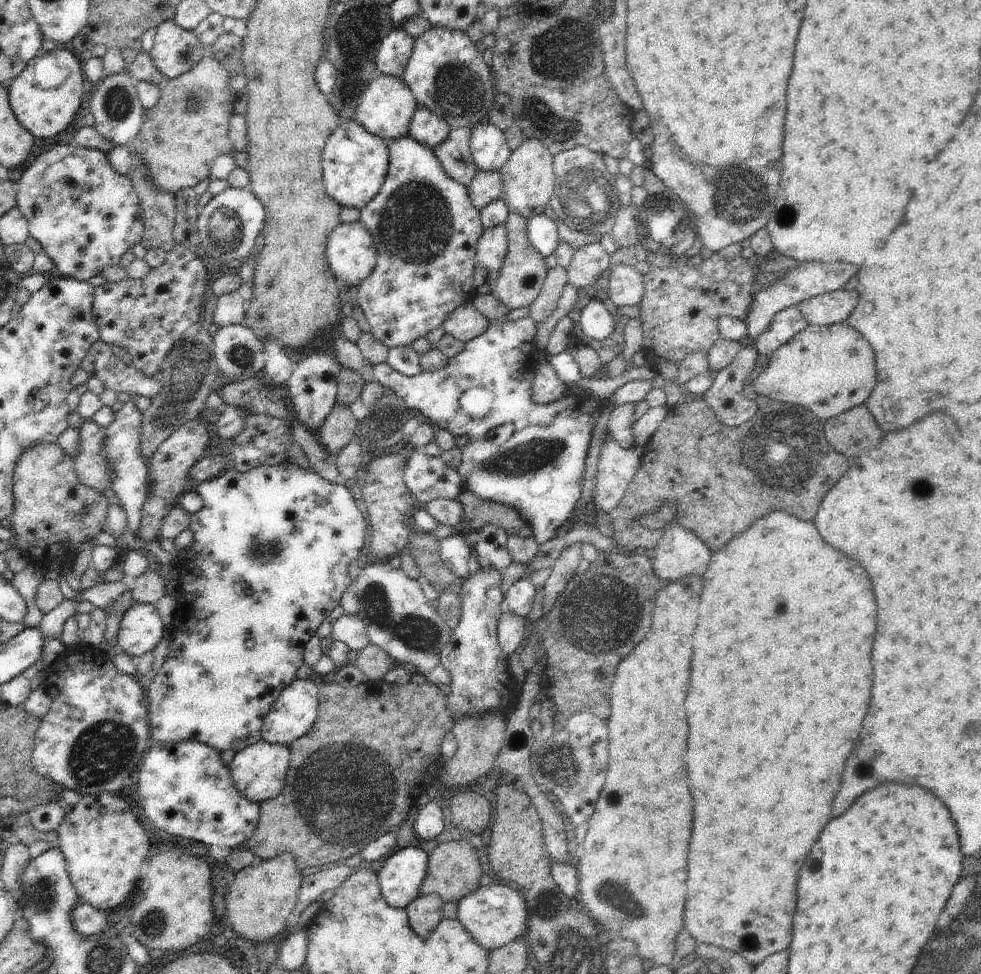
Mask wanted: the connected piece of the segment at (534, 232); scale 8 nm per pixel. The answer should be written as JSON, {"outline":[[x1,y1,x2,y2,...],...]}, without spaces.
{"outline":[[547,212,527,219,527,233,531,245,543,257,553,254,560,243,557,235,557,222]]}

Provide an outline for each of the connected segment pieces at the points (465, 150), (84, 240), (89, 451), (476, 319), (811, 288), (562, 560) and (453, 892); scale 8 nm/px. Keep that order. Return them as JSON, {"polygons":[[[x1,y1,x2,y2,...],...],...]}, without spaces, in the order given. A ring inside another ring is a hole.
{"polygons":[[[468,127,451,129,447,139,434,152,446,176,466,188,470,186,478,171,469,149,471,130]],[[58,144,35,159,16,184,17,205,29,222,29,234,52,259,60,278,72,277,88,283,94,276,102,275,105,267,118,265,120,258,141,242,145,218,137,188,130,177,110,166,107,153,100,149]],[[86,420,78,430,81,444,74,459,77,477,83,485,99,492,104,488,110,488,108,459,103,455,104,429,94,421]],[[473,301,459,304,449,312,442,323,442,328,448,335,467,343,480,336,489,327,489,320,473,305]],[[804,261,800,266,789,269,787,273,782,273,778,280,774,281,773,278,773,282,767,288,757,288,746,320,749,334,747,344,754,346,760,335,766,332,766,329,771,325,774,316,783,308,797,305,802,300,819,294,839,290,856,276,856,272,858,272,858,266,846,264,846,262]],[[573,543,558,556,556,564,552,568,553,572,542,588,544,599,541,612,543,614,550,613,556,600,558,600,558,596,564,591,572,576,575,576,576,569,581,559,583,559,583,554,581,553,582,546,583,543]],[[453,841,438,845,429,853,428,871,420,888,420,895,436,894,444,903,459,903,466,896,475,892,480,887,482,870,486,862,477,842]]]}

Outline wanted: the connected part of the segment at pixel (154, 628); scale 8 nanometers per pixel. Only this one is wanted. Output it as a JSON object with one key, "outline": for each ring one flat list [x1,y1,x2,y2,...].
{"outline":[[134,604,122,617,117,643,128,656,143,656,153,651,165,630,155,605]]}

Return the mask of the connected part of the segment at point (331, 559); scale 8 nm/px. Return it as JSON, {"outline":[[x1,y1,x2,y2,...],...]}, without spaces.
{"outline":[[290,458,278,464,263,464,248,472,241,473,234,466,210,480,194,485,194,490,203,500,202,508,190,515,189,529,193,531,193,541,189,549,177,560,180,576,178,584,184,588,184,608,180,611,180,623,175,623,173,640,168,645,168,654,146,691,149,714,149,746,155,743,178,744,187,740,201,742,218,749,221,754,226,750,240,752,243,748,261,740,261,728,275,700,280,693,292,684,296,671,303,665,303,652,307,642,317,634,322,621,341,604,341,596,351,585,348,566,354,563,366,542,368,520,357,508,349,488,330,482,320,476,313,468,303,468,291,463]]}

